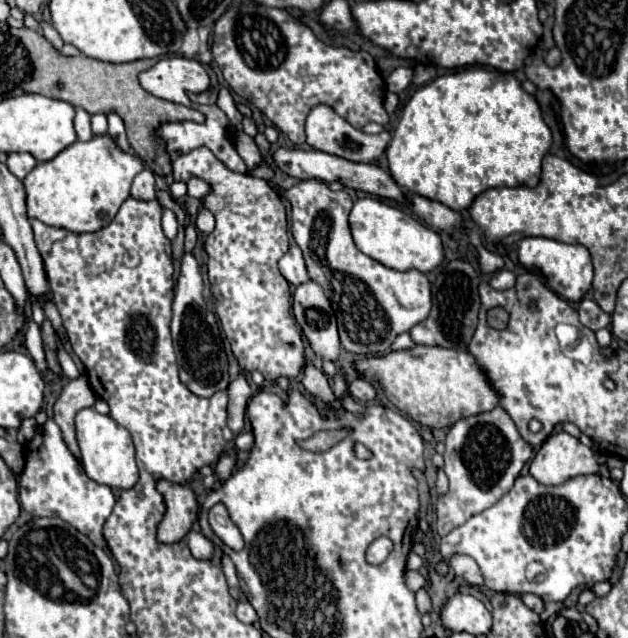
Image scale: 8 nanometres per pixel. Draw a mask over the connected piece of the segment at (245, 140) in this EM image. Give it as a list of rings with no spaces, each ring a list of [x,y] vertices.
[[[234,133],[234,145],[236,145],[236,149],[238,149],[238,153],[240,153],[240,157],[244,159],[244,163],[246,163],[246,167],[248,167],[248,171],[250,169],[254,169],[256,165],[260,165],[260,161],[262,161],[262,157],[260,157],[260,153],[258,153],[258,147],[256,147],[256,143],[254,143],[254,139],[252,137],[248,137],[246,133]]]

